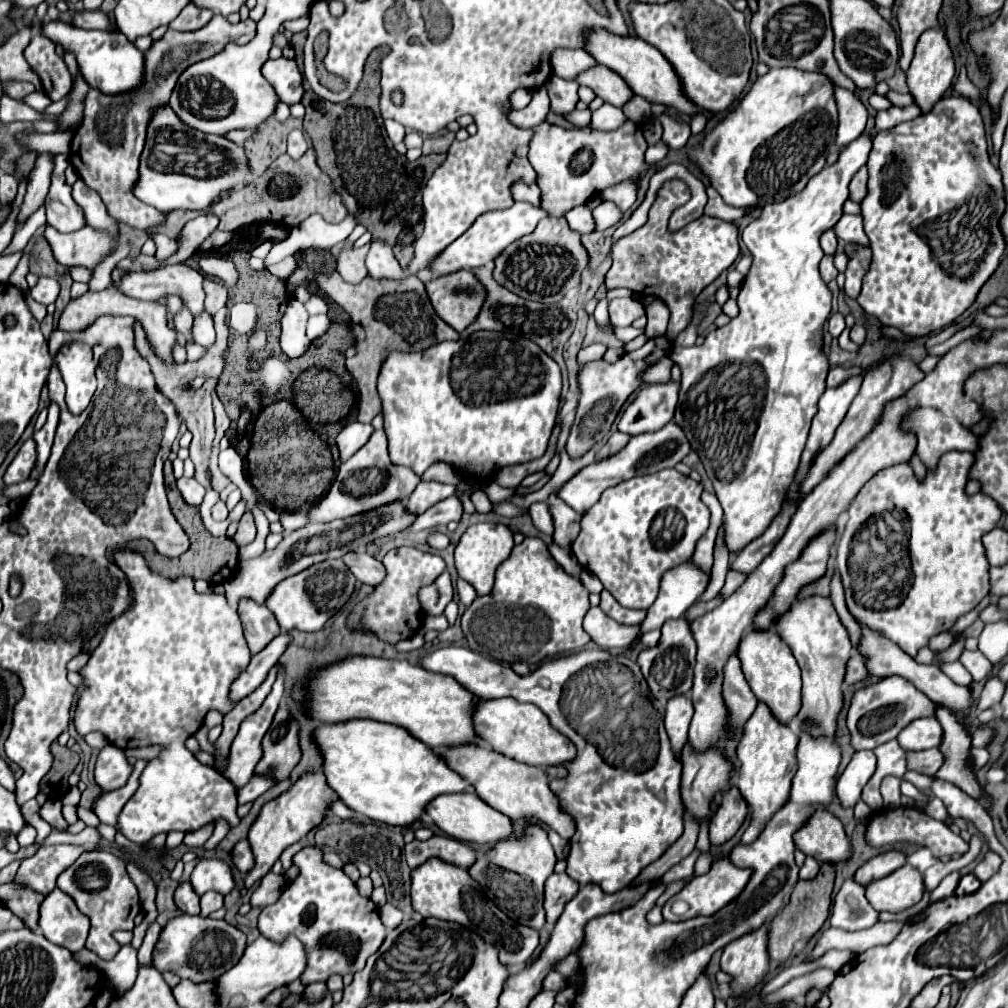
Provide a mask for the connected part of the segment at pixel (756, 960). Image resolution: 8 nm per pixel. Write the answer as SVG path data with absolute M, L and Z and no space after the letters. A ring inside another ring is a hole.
M768 923L734 939L724 947L720 967L734 977L732 995L740 995L762 983L768 973Z

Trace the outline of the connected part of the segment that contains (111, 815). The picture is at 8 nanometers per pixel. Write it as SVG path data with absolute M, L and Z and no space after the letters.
M136 761L132 777L128 777L130 781L124 787L116 789L112 793L104 793L104 795L100 795L96 799L92 811L96 813L96 817L100 819L100 823L104 823L104 825L116 825L118 813L126 805L126 795L134 795L136 789L138 789L138 785L140 785L138 779L140 779L140 773L142 773L144 765L146 765L146 761Z

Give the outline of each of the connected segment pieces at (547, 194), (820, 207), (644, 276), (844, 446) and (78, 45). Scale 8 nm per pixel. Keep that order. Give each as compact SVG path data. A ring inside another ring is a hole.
M626 119L614 131L598 131L590 125L578 129L564 129L548 123L540 123L534 127L534 135L530 139L528 161L538 173L538 187L542 191L542 207L554 215L564 217L576 205L584 205L596 191L602 193L606 187L634 181L640 185L642 175L648 171L644 161L644 151L648 143L644 139L642 125ZM580 153L592 155L592 165L586 169L580 163Z
M876 127L852 141L852 145L840 153L838 161L814 175L800 193L762 207L762 215L742 231L742 241L754 261L738 293L738 317L708 333L706 339L698 336L696 345L700 347L694 345L686 349L676 345L672 349L672 361L682 369L682 389L674 423L688 435L690 447L698 453L724 509L724 543L728 553L742 551L750 541L760 537L780 513L782 499L794 479L806 445L810 421L818 411L818 399L826 389L824 381L830 365L822 351L822 333L824 321L830 315L832 293L818 273L818 263L824 257L820 235L840 219L842 205L848 199L848 183L854 173L866 165L874 135Z
M668 181L650 209L648 223L614 243L614 263L606 273L608 289L626 287L640 297L656 295L666 305L670 305L670 327L676 327L678 333L684 331L692 321L692 305L700 291L710 285L722 271L726 271L740 253L738 227L716 217L702 215L698 221L688 223L680 231L668 231L668 213L674 211L675 204L684 204L689 199L690 190L682 181Z
M894 357L894 359L886 361L884 365L880 365L878 369L870 369L870 371L866 373L864 381L862 381L862 387L860 387L860 391L858 391L856 399L852 401L852 405L850 405L850 409L848 409L844 421L842 421L840 427L836 429L836 435L834 435L832 443L812 461L810 471L806 473L806 477L804 477L804 481L802 481L802 489L800 489L802 495L806 495L808 491L812 491L812 489L816 487L816 483L820 483L820 481L826 477L826 473L828 473L844 455L848 455L848 453L856 447L856 443L858 443L866 433L872 431L872 427L874 427L878 415L882 413L882 409L884 409L884 405L886 405L888 401L892 401L892 399L896 399L896 397L902 397L902 395L904 395L916 381L920 381L922 377L924 377L924 373L922 373L922 371L918 369L918 365L916 365L912 359L908 359L908 357Z
M50 21L40 31L54 43L60 43L64 49L72 51L76 55L80 73L84 75L88 85L94 89L100 89L106 95L116 95L116 93L134 89L142 81L144 55L122 33L86 31L86 29L78 29L74 25L70 27L70 23L62 23L62 21Z

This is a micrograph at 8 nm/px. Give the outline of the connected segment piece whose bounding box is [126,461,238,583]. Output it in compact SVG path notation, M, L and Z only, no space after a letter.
M170 461L164 463L164 479L166 479L166 493L168 493L168 503L172 507L172 513L176 515L178 523L184 527L184 531L190 539L188 551L169 563L169 559L158 554L153 544L146 539L131 541L126 545L126 548L142 553L152 571L160 573L163 577L174 579L182 575L190 575L192 579L206 579L210 583L222 583L228 575L232 575L232 571L238 565L238 547L236 547L236 543L228 537L214 537L206 531L206 527L202 525L200 511L182 501L182 497L176 489L176 479L172 475L172 463Z

